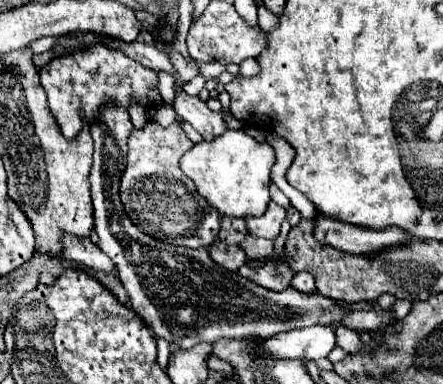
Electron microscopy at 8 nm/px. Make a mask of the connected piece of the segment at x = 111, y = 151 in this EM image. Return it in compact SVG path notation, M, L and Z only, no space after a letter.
M106 102L100 106L100 114L96 122L92 124L90 132L94 138L94 162L90 170L90 192L92 192L92 206L94 206L94 230L98 234L98 248L108 254L118 270L118 276L124 284L124 288L130 294L132 310L136 310L154 330L158 338L164 338L168 342L174 342L180 348L194 346L196 342L216 342L218 338L270 338L272 334L288 332L294 328L314 326L314 324L332 324L336 326L348 312L340 310L332 298L326 298L318 292L304 294L294 288L288 288L284 292L274 292L268 288L262 288L260 284L240 276L240 272L230 272L216 262L212 262L206 248L184 248L184 246L172 246L166 242L158 242L144 232L140 232L130 218L124 212L124 206L118 196L120 186L120 174L124 172L126 162L126 140L132 132L132 122L128 112L114 102Z

